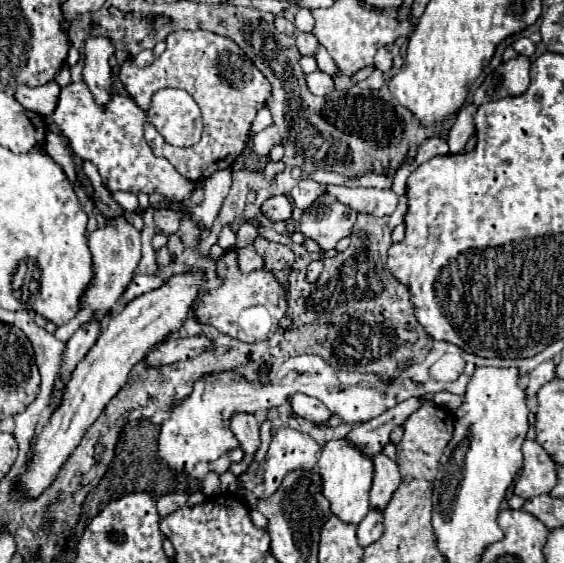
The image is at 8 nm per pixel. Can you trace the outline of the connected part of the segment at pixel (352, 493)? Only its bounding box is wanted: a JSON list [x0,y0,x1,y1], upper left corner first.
[319,437,373,525]

